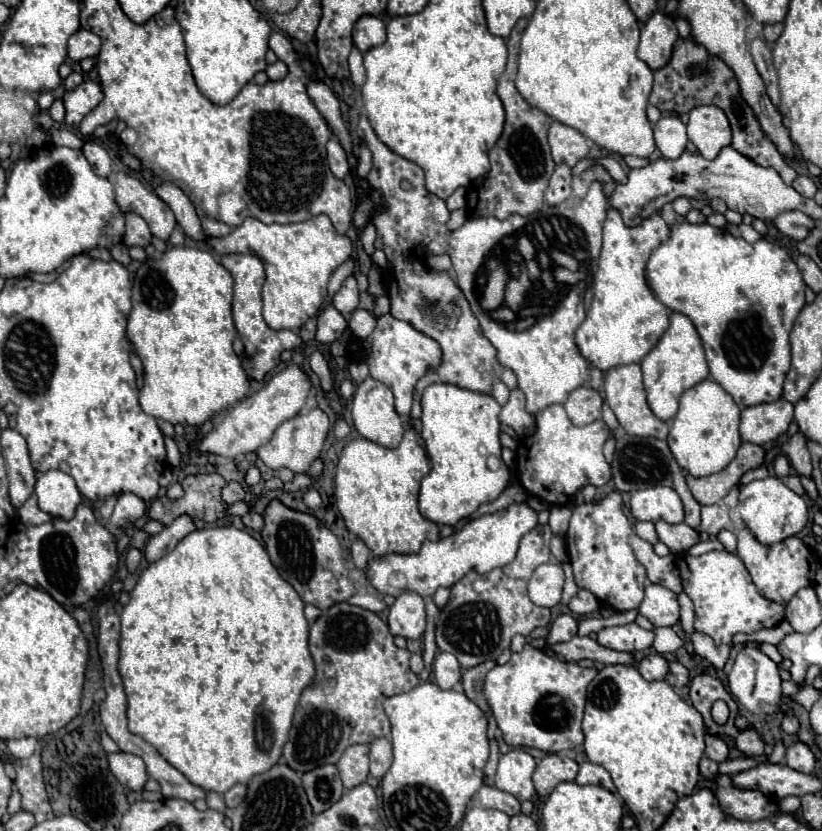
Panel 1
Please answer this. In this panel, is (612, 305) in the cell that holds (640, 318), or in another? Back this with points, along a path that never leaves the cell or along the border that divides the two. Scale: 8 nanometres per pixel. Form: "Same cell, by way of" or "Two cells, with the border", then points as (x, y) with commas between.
Same cell, by way of (627, 311)

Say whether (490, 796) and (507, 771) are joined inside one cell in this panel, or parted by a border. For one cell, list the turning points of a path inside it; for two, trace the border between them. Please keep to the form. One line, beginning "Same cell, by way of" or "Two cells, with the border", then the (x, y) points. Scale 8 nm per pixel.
Two cells, with the border (494, 786), (497, 787), (497, 789), (500, 789), (501, 791), (511, 793), (511, 795), (514, 795), (521, 802)

